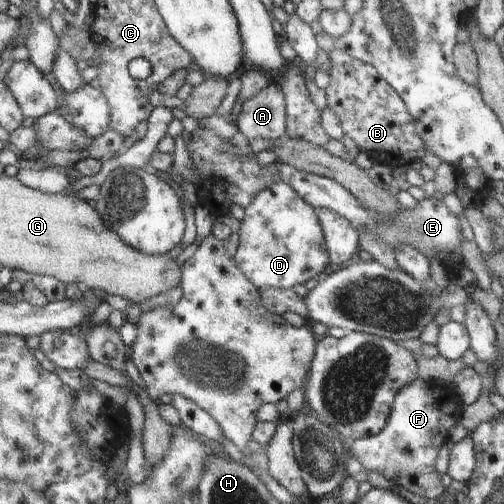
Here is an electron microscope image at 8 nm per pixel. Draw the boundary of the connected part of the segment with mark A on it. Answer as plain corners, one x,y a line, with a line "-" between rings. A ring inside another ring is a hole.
275,82
252,95
242,103
236,124
247,138
269,138
277,140
284,137
287,129
285,96

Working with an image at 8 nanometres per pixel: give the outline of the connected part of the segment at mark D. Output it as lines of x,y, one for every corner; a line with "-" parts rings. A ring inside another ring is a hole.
277,182
254,197
254,200
245,208
245,218
241,221
237,235
239,245
233,254
233,259
244,276
258,290
266,287
292,289
297,284
306,284
311,278
319,280
328,271
329,254
315,209
284,182

